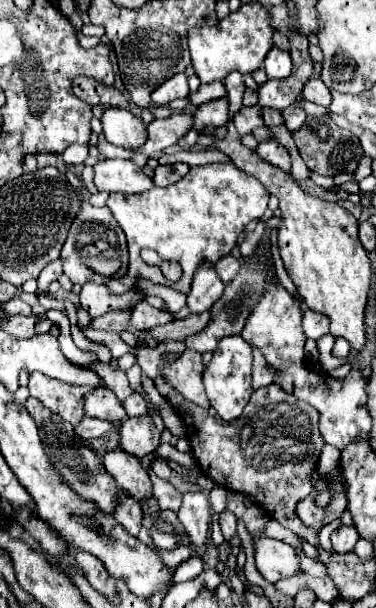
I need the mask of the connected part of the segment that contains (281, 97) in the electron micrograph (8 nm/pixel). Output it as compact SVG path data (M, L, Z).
M295 34L289 38L291 44L291 56L295 56L295 72L287 76L285 80L267 80L263 86L257 88L259 94L259 106L269 108L289 108L299 92L303 90L305 82L311 78L311 56L309 56L309 40L303 34Z

